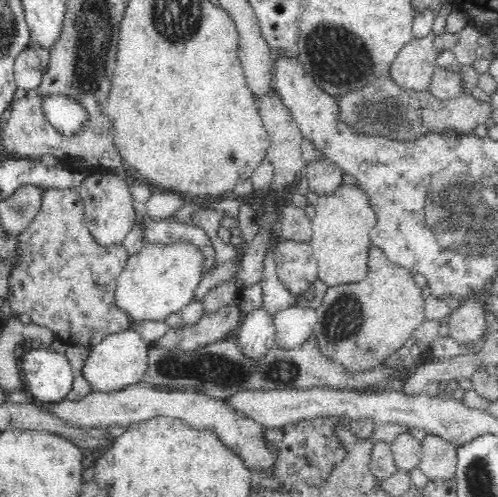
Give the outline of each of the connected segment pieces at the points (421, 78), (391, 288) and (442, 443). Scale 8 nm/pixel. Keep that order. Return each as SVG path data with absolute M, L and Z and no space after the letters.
M412 38L394 58L387 76L403 87L426 91L431 85L436 67L437 53L432 38Z
M377 245L369 250L369 271L362 280L350 280L330 285L318 307L318 320L313 328L316 345L329 359L343 364L350 372L357 373L373 369L382 363L384 358L396 352L406 343L420 324L424 316L424 293L422 287L414 282L414 273L402 265L394 265L385 252Z
M424 433L419 468L429 479L455 475L458 462L457 448L440 436Z

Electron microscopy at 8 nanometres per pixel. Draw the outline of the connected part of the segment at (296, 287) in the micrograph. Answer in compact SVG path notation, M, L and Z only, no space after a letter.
M279 239L272 253L280 283L293 296L306 294L319 274L316 258L308 241Z

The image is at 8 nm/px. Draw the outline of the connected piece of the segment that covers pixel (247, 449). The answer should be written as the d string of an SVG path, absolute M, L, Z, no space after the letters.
M140 381L121 391L91 391L78 401L69 400L65 397L62 400L45 402L28 396L26 404L32 408L38 408L44 416L52 416L70 426L80 428L102 428L102 426L114 424L128 428L132 423L149 420L157 415L181 417L182 420L190 422L190 425L198 429L218 429L218 433L222 434L222 441L233 445L233 448L241 453L246 466L252 470L256 470L255 467L268 466L268 462L271 460L271 454L263 446L262 437L259 437L259 433L262 431L260 424L248 416L244 416L244 414L231 412L231 409L227 408L220 399L214 399L198 392L189 392L188 390L164 392Z

